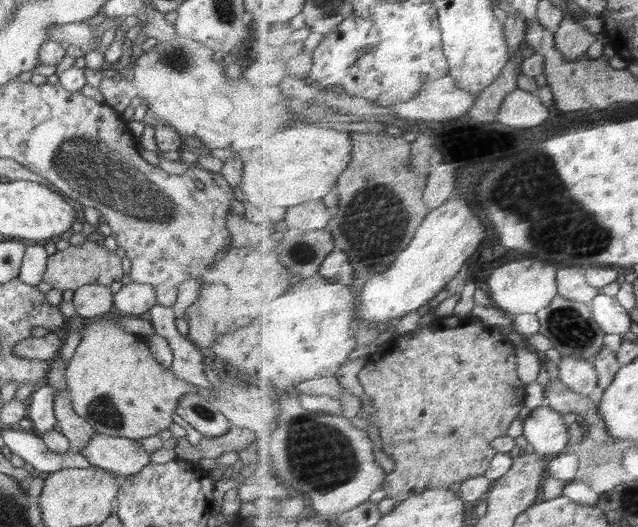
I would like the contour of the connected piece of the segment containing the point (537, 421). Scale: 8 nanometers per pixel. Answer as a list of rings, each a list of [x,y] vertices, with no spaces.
[[[550,406],[537,408],[525,421],[524,432],[525,438],[533,445],[536,453],[559,455],[569,451],[568,446],[571,444],[571,429],[564,421],[564,414],[558,412]]]

